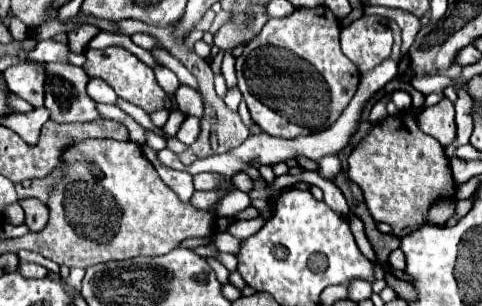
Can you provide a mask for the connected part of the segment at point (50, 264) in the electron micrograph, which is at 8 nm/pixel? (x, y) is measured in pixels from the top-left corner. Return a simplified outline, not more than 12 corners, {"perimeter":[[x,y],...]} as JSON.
{"perimeter":[[20,250],[20,263],[36,263],[50,271],[59,273],[57,263],[39,253]]}

